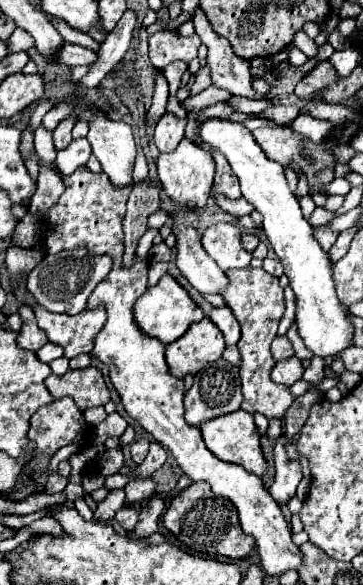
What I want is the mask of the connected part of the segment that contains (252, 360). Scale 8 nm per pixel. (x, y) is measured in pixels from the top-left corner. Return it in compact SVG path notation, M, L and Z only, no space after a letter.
M244 267L238 271L226 271L228 285L226 291L222 291L224 303L232 309L236 315L242 335L238 341L240 351L240 379L242 379L242 409L248 413L262 413L266 419L284 419L288 407L294 403L294 395L288 387L276 385L270 379L270 369L276 365L270 343L276 337L278 321L284 315L284 291L276 277L266 273L264 269Z

